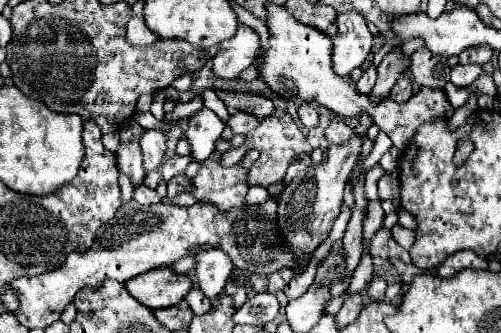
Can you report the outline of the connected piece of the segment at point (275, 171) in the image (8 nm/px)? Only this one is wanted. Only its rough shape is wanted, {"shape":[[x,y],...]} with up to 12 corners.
{"shape":[[275,110],[221,158],[259,156],[259,186],[285,178],[295,154],[311,152],[293,116]]}

